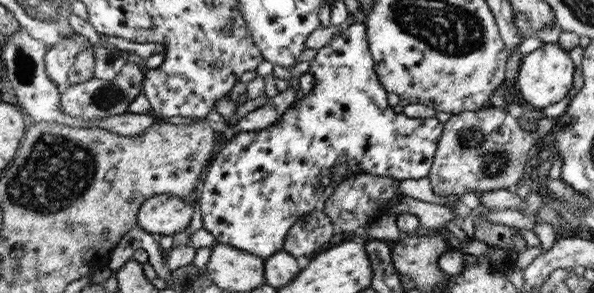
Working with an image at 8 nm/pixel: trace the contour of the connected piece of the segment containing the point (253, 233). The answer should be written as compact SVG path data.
M353 23L347 29L343 29L329 45L320 48L315 58L310 62L309 67L309 71L314 78L313 91L297 101L297 105L294 107L289 106L275 126L270 126L265 130L258 130L257 132L237 131L235 136L224 144L224 148L219 152L219 155L214 158L214 164L210 166L206 181L203 182L203 190L201 190L201 197L198 202L203 218L203 228L206 228L210 232L210 235L216 239L217 243L238 247L239 250L249 251L251 254L259 255L266 260L282 250L287 233L291 226L293 226L293 223L300 216L314 210L317 200L321 199L323 191L331 182L341 183L349 177L367 173L399 180L418 179L428 176L432 167L433 157L438 148L439 139L442 135L444 123L439 121L437 117L411 118L404 115L404 113L395 113L393 111L392 106L387 101L388 92L379 82L375 72L374 58L369 50L366 32L367 27L364 23Z

